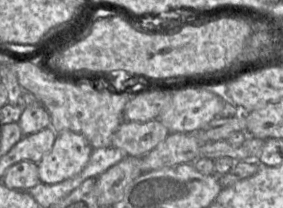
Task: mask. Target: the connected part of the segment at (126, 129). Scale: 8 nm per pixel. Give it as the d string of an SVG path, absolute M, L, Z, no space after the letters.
M158 119L147 122L123 121L112 136L111 146L122 149L128 156L143 157L169 134Z

